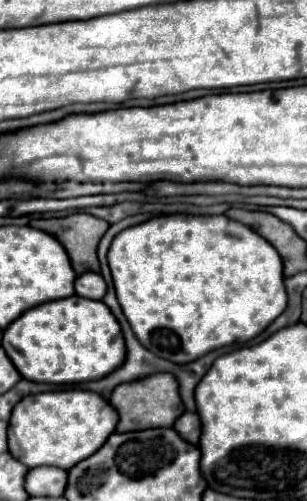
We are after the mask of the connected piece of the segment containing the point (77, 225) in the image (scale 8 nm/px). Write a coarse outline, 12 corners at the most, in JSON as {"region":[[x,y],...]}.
{"region":[[87,213],[31,219],[67,249],[77,275],[99,271],[109,227]]}

